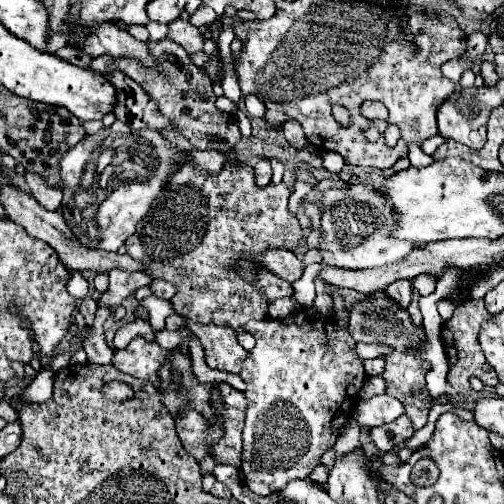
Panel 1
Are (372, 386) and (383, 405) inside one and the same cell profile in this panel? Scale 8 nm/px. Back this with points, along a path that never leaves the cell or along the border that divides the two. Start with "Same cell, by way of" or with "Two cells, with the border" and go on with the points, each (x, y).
Two cells, with the border (359, 399), (367, 400), (373, 398), (374, 396), (385, 393)

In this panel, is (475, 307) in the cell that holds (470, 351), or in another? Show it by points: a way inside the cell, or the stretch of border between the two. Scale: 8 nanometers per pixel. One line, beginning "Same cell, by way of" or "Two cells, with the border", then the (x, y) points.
Same cell, by way of (474, 330)

